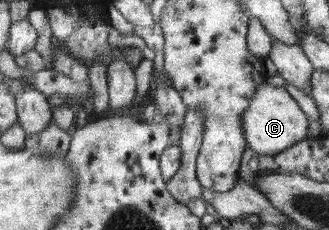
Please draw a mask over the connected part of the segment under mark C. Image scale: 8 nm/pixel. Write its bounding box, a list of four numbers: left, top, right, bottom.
[241,83,308,155]

